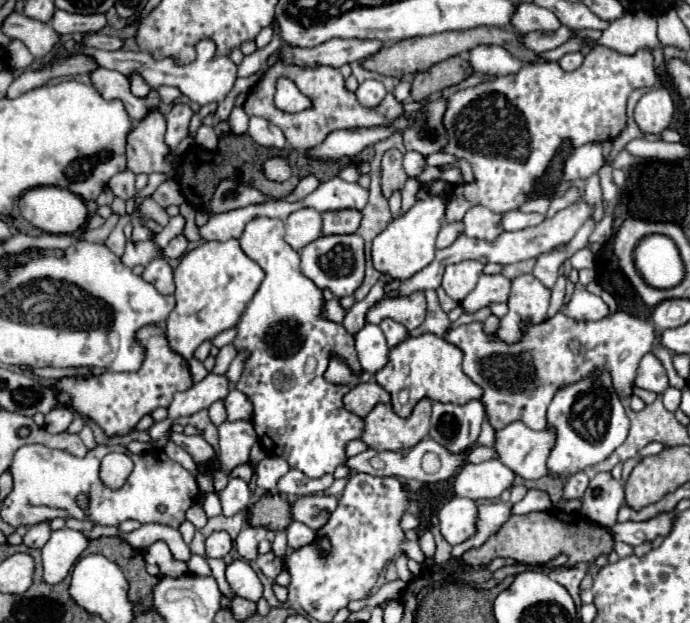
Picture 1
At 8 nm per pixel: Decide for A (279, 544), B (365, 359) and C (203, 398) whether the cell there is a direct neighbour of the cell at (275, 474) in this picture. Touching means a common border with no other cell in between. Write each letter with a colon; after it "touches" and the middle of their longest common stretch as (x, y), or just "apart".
A: apart
B: apart
C: apart

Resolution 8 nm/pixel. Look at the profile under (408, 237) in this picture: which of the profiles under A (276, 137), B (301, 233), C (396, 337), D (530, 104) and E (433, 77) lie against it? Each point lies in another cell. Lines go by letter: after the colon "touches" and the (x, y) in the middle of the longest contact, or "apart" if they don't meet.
A: apart
B: apart
C: apart
D: touches (445, 207)
E: apart

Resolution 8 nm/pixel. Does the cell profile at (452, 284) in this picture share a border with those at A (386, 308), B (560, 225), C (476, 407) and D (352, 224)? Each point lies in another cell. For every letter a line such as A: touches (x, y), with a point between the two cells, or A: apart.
A: apart
B: touches (456, 263)
C: apart
D: apart

